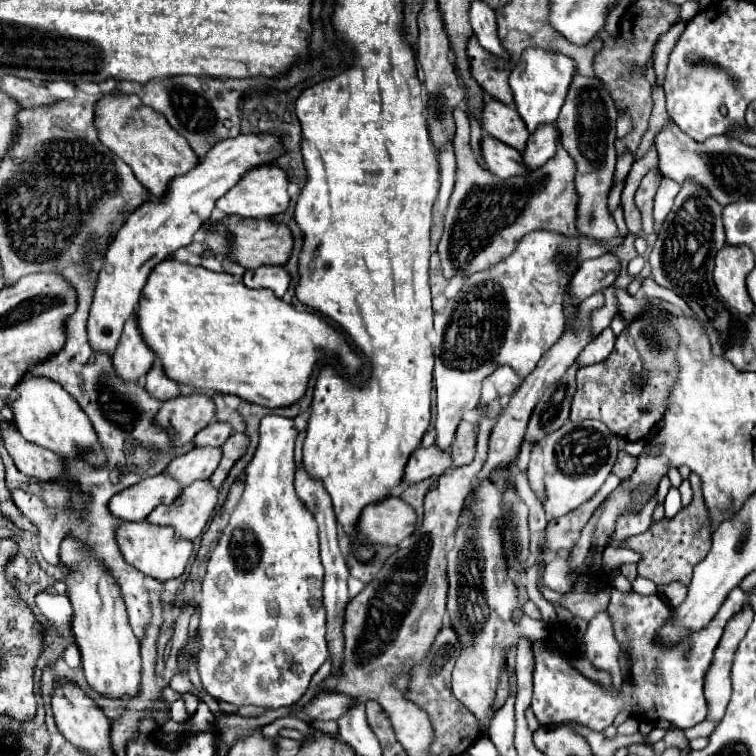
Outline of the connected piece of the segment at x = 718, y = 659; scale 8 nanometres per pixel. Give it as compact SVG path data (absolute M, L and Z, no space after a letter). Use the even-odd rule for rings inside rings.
M742 609L728 621L724 635L720 639L720 645L714 651L714 661L706 673L704 681L704 697L708 705L708 721L722 721L726 705L730 701L730 667L732 667L732 657L738 649L740 639L744 639L748 625L752 623L752 609Z

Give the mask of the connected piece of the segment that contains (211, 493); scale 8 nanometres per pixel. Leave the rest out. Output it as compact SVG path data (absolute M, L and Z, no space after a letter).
M196 481L182 489L182 495L172 505L158 505L146 521L152 525L172 527L176 537L194 541L202 535L216 503L218 489L214 489L208 481Z

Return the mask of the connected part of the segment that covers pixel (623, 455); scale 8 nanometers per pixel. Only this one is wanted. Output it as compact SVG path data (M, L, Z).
M620 451L618 453L618 459L616 459L616 465L614 465L614 469L612 469L612 473L616 473L620 479L624 479L624 477L630 477L632 473L634 473L634 469L636 469L636 457L634 455L630 455L630 453L626 453L626 451Z

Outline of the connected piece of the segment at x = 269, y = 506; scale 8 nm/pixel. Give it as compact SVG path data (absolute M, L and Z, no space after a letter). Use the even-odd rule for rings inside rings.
M266 415L260 421L260 443L258 449L252 457L252 461L246 467L246 485L244 485L244 493L238 501L238 507L234 509L230 523L226 525L226 529L222 531L222 537L216 545L216 549L212 551L212 557L208 561L208 573L204 577L204 585L202 591L198 595L198 605L200 605L200 639L202 639L202 647L198 651L198 673L204 685L204 691L214 697L214 699L222 699L228 703L236 703L236 705L262 705L268 709L278 709L282 705L294 705L308 689L312 675L318 671L318 667L326 661L328 657L328 647L326 647L326 639L324 639L324 625L326 625L326 613L322 607L322 581L324 581L324 567L320 561L320 551L318 551L318 527L316 521L312 517L312 513L308 511L308 507L300 501L296 487L294 487L294 471L296 471L296 463L294 463L294 439L296 439L296 427L294 421L282 415Z

